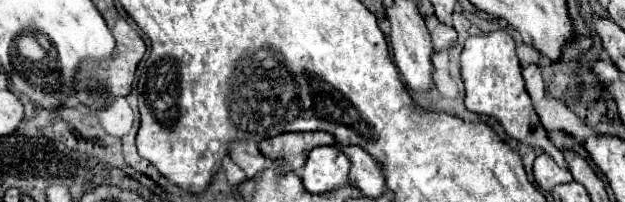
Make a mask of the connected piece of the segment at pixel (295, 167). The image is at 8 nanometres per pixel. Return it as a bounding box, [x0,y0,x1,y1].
[260,131,334,171]

